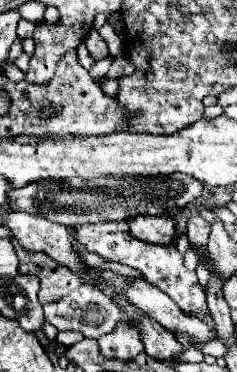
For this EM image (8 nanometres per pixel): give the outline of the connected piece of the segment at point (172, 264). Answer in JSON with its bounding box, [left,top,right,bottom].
[69,220,213,326]

